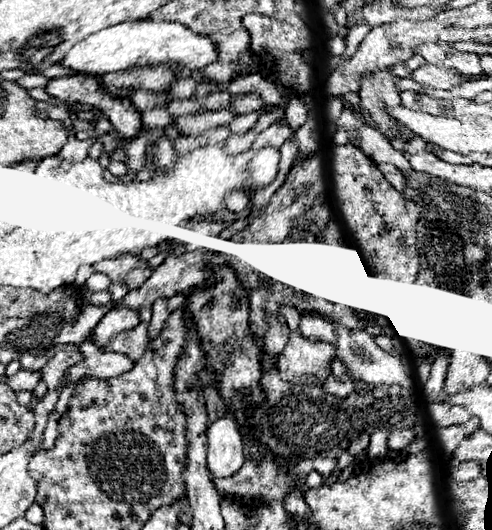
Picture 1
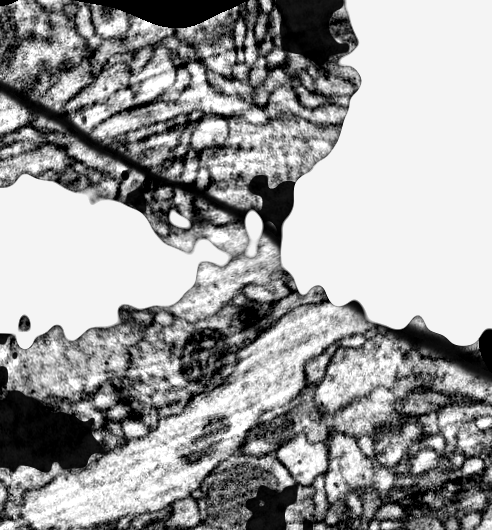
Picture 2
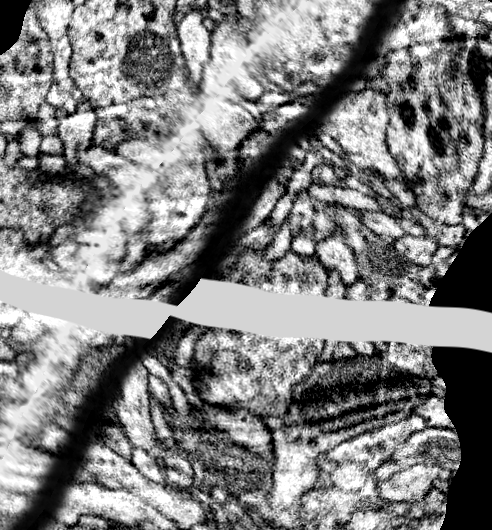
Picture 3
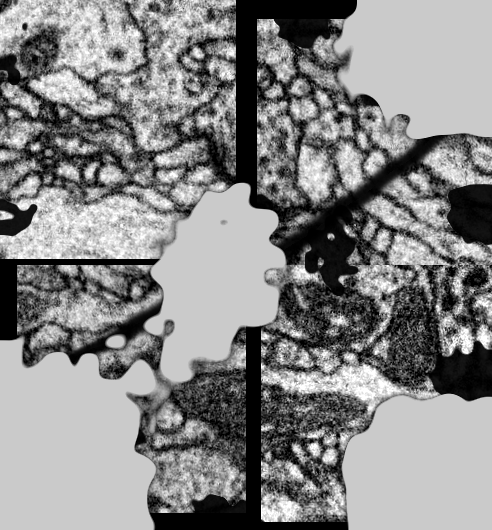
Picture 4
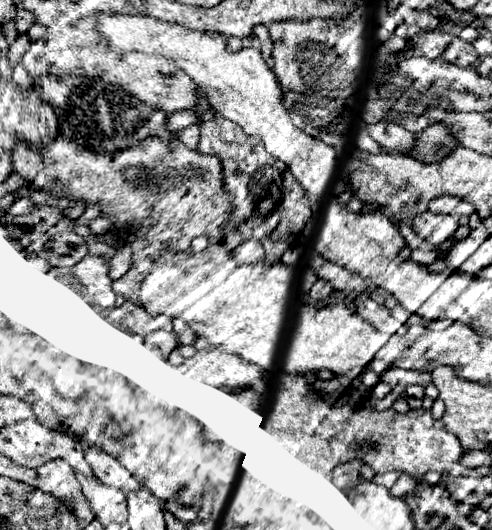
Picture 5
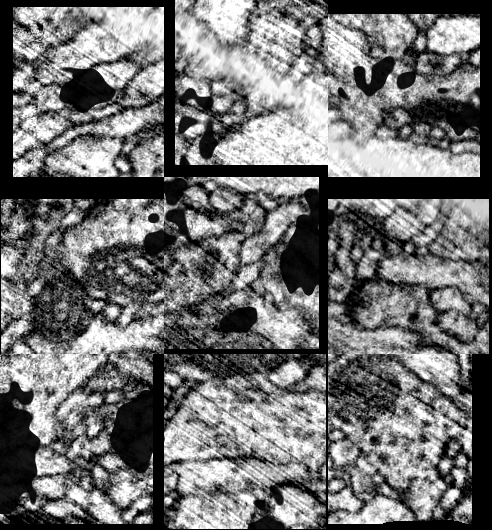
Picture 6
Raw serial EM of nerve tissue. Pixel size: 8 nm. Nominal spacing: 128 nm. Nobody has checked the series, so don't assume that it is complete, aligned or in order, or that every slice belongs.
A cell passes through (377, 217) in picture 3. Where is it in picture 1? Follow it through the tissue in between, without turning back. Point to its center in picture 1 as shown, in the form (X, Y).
(444, 416)

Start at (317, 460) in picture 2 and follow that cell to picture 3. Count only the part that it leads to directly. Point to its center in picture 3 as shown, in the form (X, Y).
(231, 121)

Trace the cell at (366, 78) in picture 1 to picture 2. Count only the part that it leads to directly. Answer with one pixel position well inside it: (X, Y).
(110, 85)

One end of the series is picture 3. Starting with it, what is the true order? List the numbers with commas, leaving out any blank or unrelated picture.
3, 1, 4, 6, 5, 2

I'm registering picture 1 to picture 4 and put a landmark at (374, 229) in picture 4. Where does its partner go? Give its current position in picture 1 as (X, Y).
(383, 147)

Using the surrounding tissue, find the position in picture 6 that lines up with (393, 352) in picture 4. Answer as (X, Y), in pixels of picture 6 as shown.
(79, 300)

